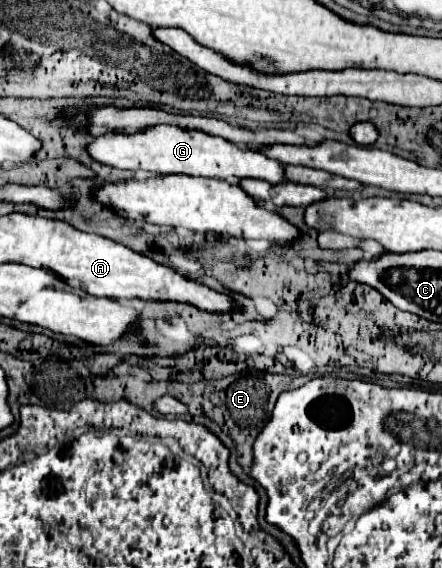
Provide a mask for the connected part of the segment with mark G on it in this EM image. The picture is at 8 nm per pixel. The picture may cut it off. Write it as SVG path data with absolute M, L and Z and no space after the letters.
M147 126L141 132L125 134L125 132L109 132L93 138L87 144L87 152L93 160L123 168L123 170L151 170L159 174L189 174L189 176L205 176L219 180L233 178L259 178L271 184L283 182L283 164L267 158L259 150L235 146L223 138L199 132L199 130L183 130L179 126Z

